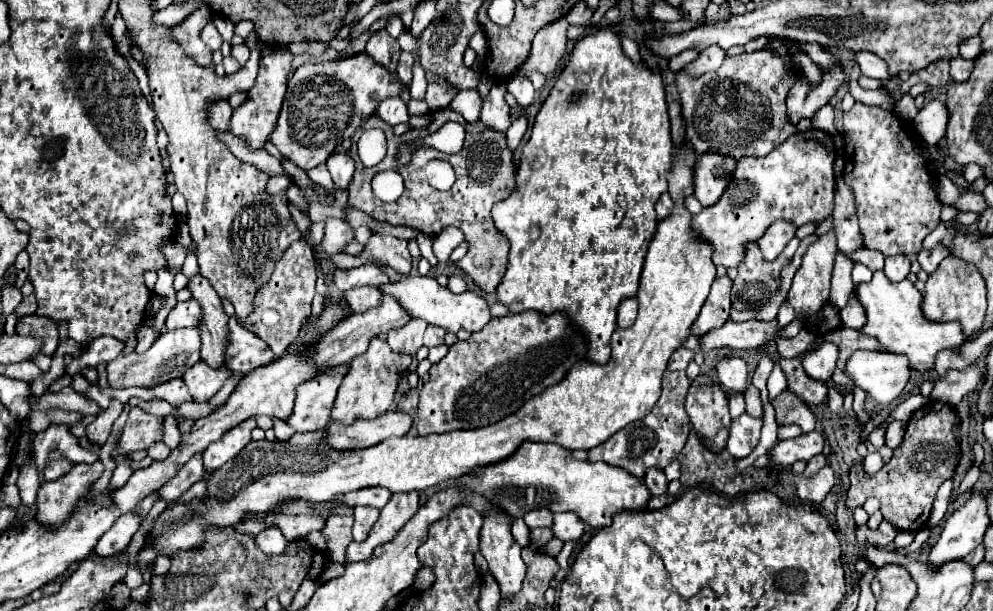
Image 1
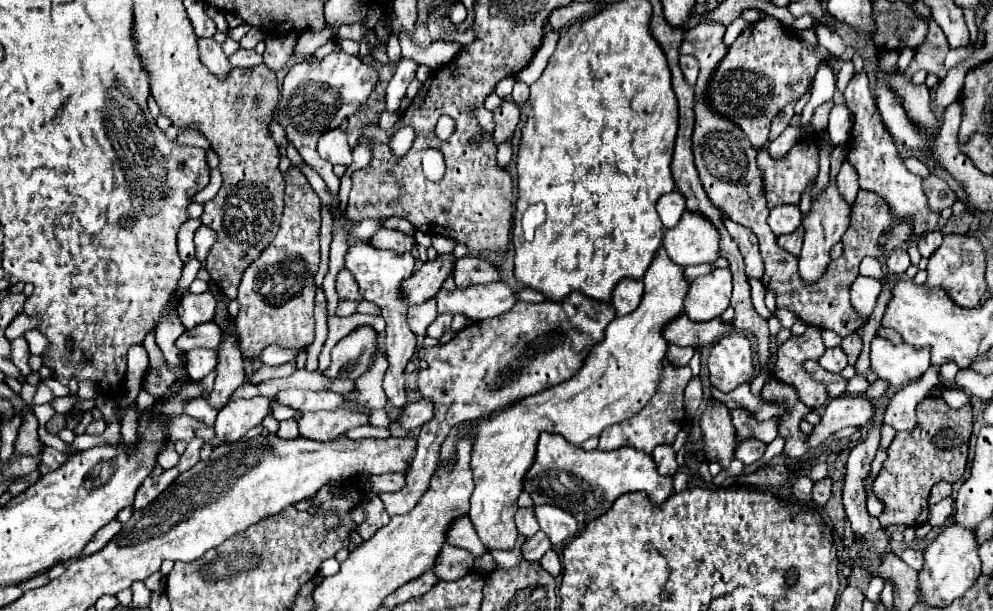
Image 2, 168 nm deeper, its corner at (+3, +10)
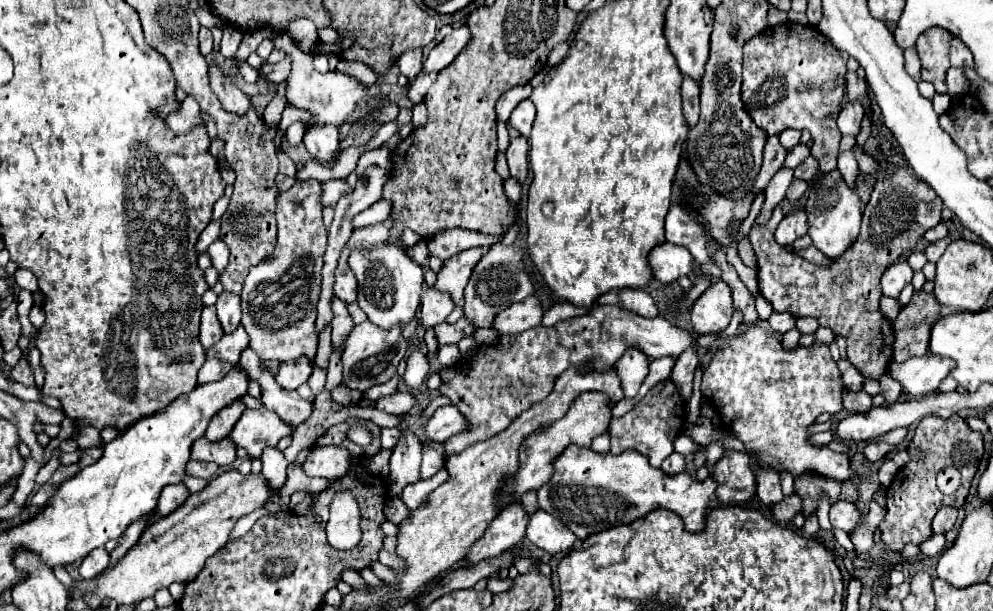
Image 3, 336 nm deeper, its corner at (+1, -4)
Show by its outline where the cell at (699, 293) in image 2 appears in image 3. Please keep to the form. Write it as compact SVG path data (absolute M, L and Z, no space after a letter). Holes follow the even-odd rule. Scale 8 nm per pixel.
M717 280L711 284L691 308L691 322L699 334L717 334L727 328L733 314L731 288Z

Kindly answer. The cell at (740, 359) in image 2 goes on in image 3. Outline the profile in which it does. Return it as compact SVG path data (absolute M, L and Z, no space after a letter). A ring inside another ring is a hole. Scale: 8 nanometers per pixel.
M749 326L745 334L727 338L719 344L711 362L703 370L701 392L715 406L721 422L729 428L743 444L745 450L759 458L761 470L773 472L789 472L793 478L803 476L807 472L815 472L823 478L831 478L837 482L851 480L855 472L851 470L851 462L847 454L837 454L827 446L813 446L809 442L809 426L815 424L815 418L825 412L835 414L843 409L843 380L837 368L837 362L829 354L829 346L813 344L809 348L797 346L793 350L785 350L782 346L783 335L771 330L763 330L759 326Z

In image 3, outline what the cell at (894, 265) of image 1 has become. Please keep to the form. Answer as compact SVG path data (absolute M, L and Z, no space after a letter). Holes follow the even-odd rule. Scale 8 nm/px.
M897 262L887 268L887 272L881 276L881 290L885 296L897 298L901 290L911 282L913 270L907 262Z

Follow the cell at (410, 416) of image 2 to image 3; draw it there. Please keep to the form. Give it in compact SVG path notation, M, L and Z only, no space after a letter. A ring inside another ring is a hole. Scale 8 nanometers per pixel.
M441 406L425 424L425 440L445 442L467 428L471 428L471 424L467 424L467 418L455 406Z

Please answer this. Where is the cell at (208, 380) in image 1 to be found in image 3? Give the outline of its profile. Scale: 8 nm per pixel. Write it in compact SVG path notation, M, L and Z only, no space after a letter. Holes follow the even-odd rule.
M207 360L203 364L203 368L199 370L199 384L205 384L205 382L215 382L215 380L221 380L233 366L223 362L223 360Z

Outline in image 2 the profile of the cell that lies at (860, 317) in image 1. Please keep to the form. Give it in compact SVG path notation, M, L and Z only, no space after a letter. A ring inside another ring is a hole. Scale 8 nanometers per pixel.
M859 274L851 288L851 302L853 308L857 308L857 314L871 316L879 294L881 294L881 282L877 278Z

